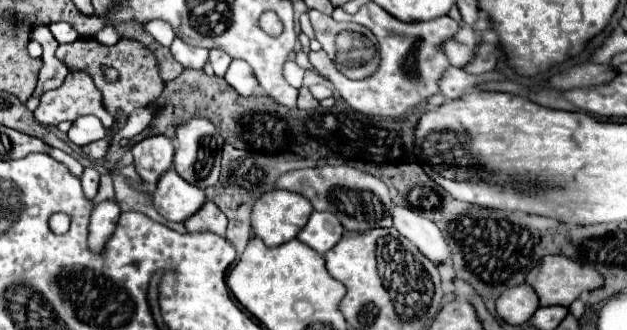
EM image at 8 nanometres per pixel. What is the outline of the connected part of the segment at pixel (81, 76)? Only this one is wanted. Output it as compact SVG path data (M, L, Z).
M69 73L61 87L41 95L41 103L33 115L41 125L57 125L61 121L73 123L83 115L95 115L105 129L113 125L113 117L105 111L99 89L89 73Z

